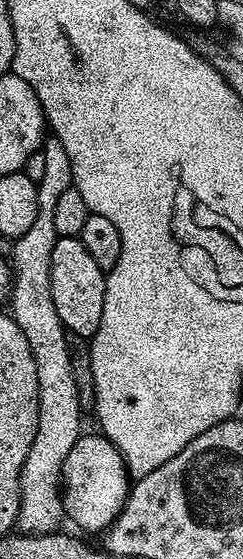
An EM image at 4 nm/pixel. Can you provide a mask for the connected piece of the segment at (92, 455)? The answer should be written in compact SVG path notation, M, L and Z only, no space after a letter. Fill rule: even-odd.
M83 434L71 446L67 462L61 471L61 495L65 502L65 515L74 520L85 532L104 533L117 519L121 507L129 497L131 477L125 468L125 459L119 450L103 434Z

